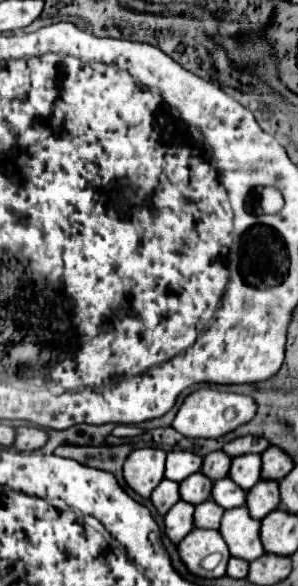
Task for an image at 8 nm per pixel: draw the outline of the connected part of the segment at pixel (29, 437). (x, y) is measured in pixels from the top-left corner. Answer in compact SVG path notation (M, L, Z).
M22 426L16 430L16 448L18 452L32 452L42 448L48 442L48 432L34 426Z

